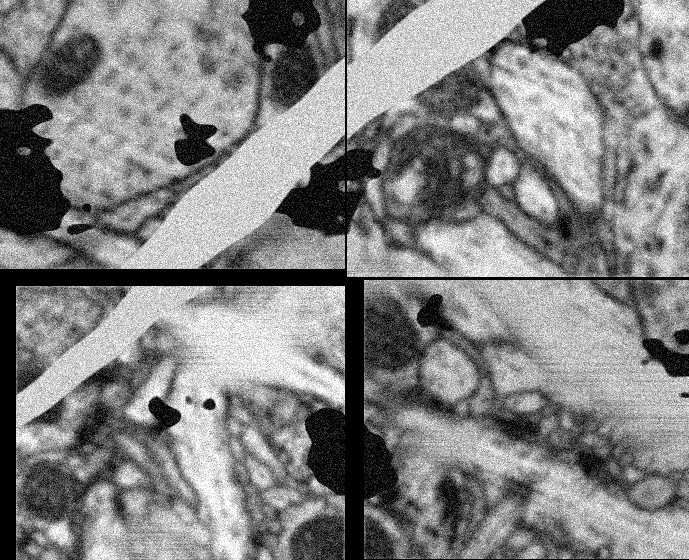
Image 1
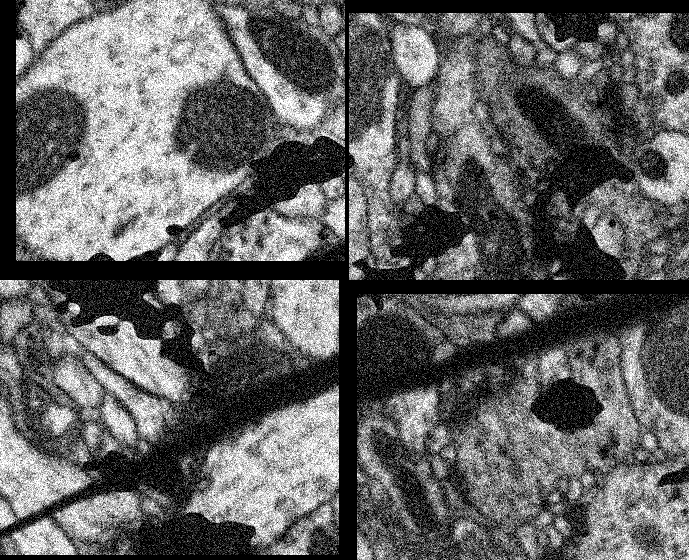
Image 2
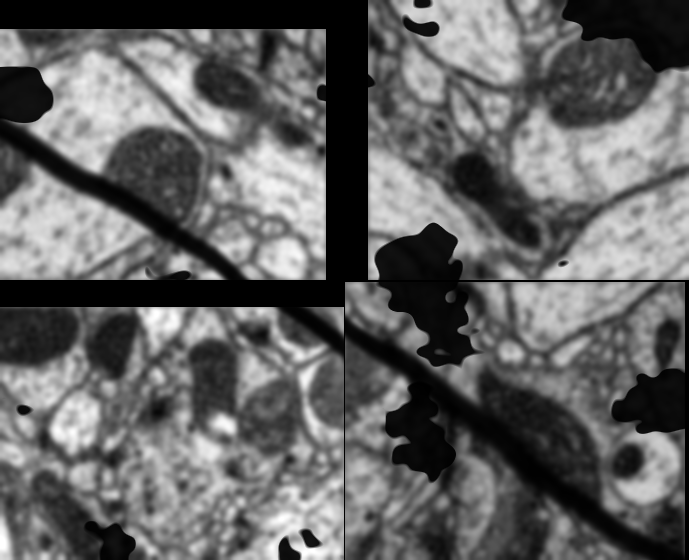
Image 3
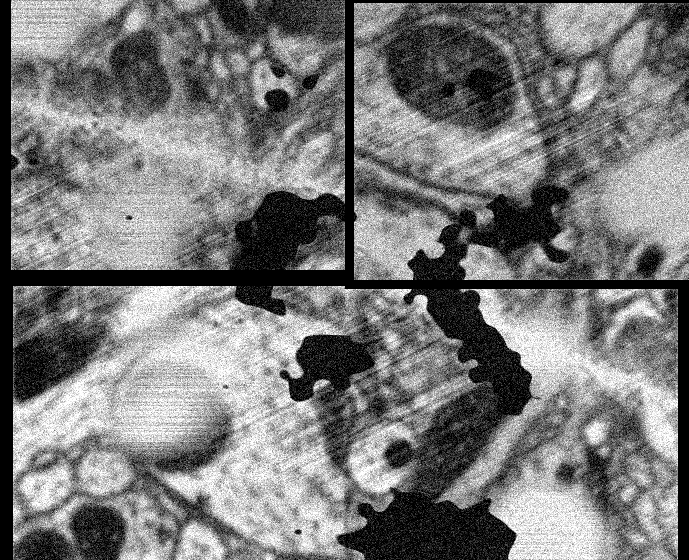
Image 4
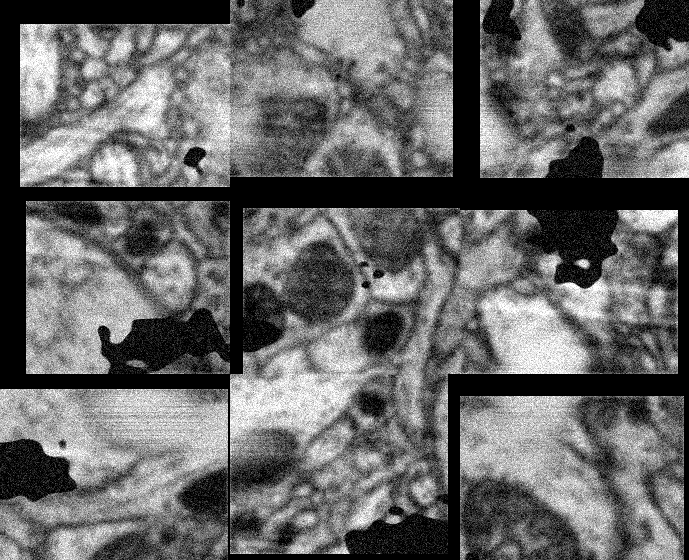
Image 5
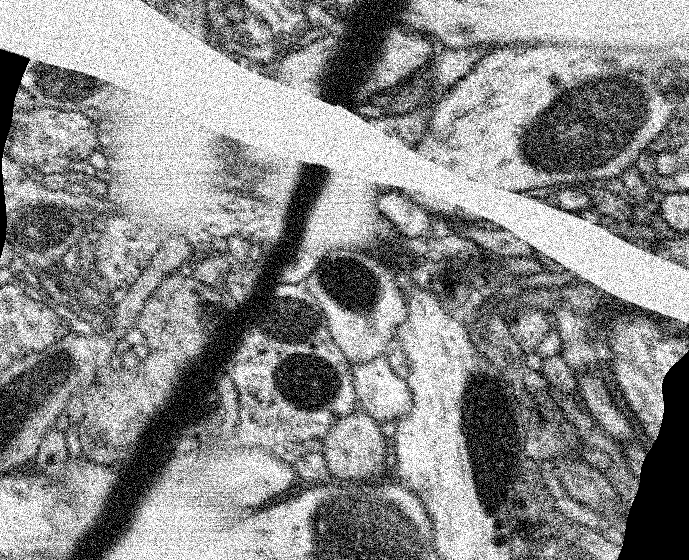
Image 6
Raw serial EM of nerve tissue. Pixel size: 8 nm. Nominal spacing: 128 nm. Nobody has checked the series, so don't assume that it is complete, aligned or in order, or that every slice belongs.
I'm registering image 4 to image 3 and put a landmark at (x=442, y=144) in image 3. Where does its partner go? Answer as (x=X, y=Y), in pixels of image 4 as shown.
(x=603, y=133)

